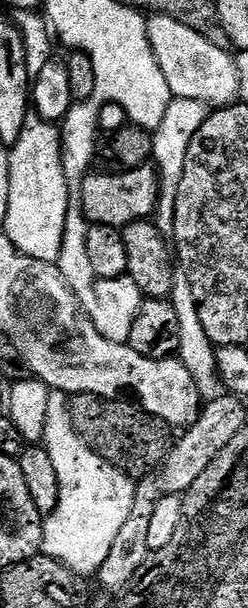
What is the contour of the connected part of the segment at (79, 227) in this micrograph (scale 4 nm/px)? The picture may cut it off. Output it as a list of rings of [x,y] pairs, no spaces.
[[[72,203],[65,219],[65,239],[61,243],[61,255],[57,262],[59,270],[61,275],[65,275],[69,287],[75,292],[75,298],[79,300],[84,313],[89,315],[89,319],[97,327],[97,331],[113,342],[126,344],[129,332],[133,327],[133,319],[136,318],[143,300],[142,293],[131,277],[118,277],[112,281],[101,279],[97,275],[97,271],[93,271],[93,267],[89,264],[85,239],[89,239],[87,216],[83,214],[83,210],[78,204]]]

